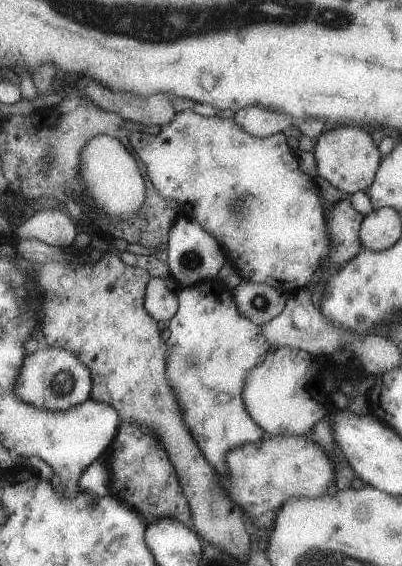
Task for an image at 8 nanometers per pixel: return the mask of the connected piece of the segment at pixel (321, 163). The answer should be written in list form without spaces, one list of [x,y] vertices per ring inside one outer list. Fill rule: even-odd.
[[[346,126],[329,129],[319,135],[313,147],[317,176],[327,180],[339,191],[351,195],[357,190],[365,191],[371,185],[380,159],[377,146],[371,140],[368,131],[363,131],[360,127]]]

